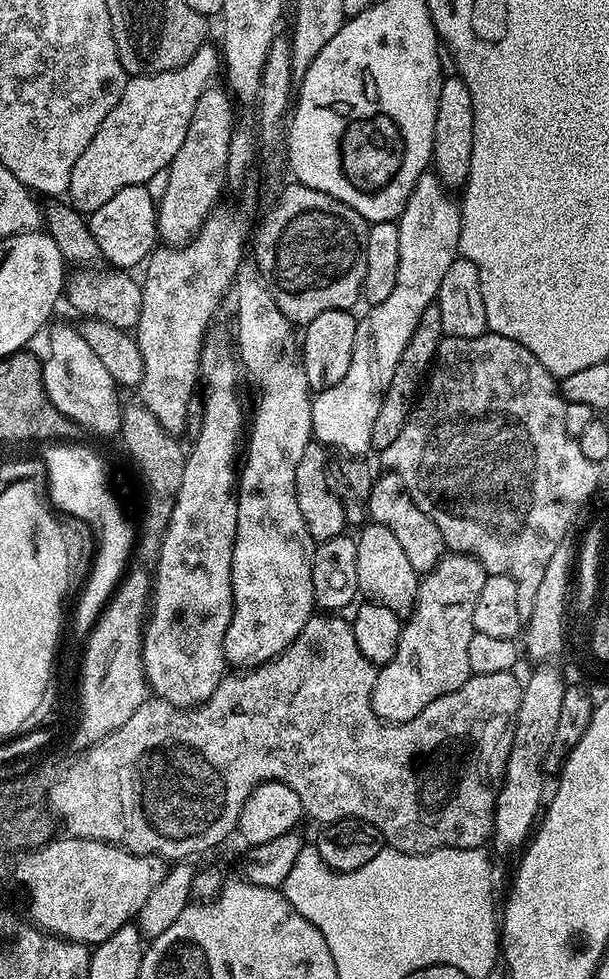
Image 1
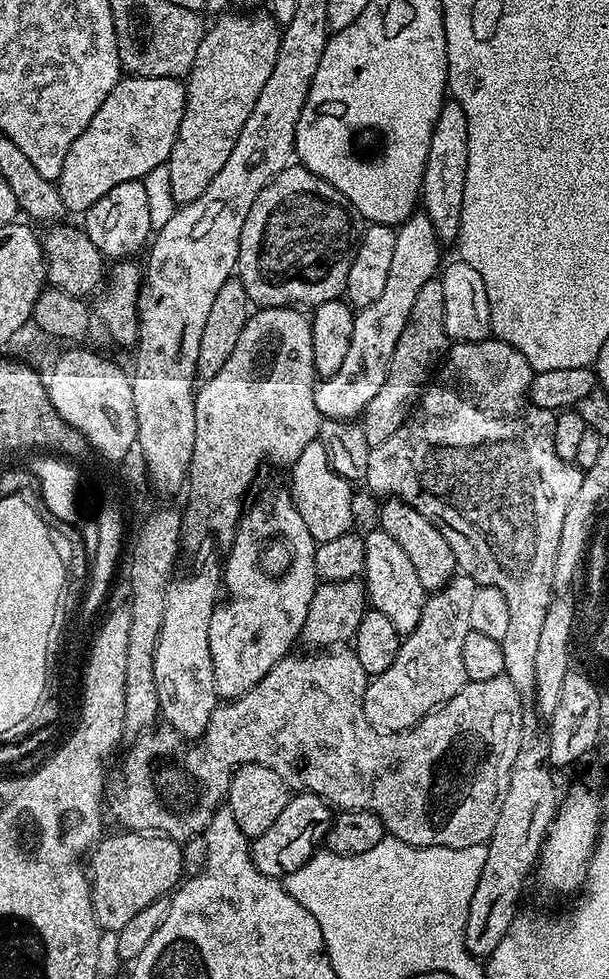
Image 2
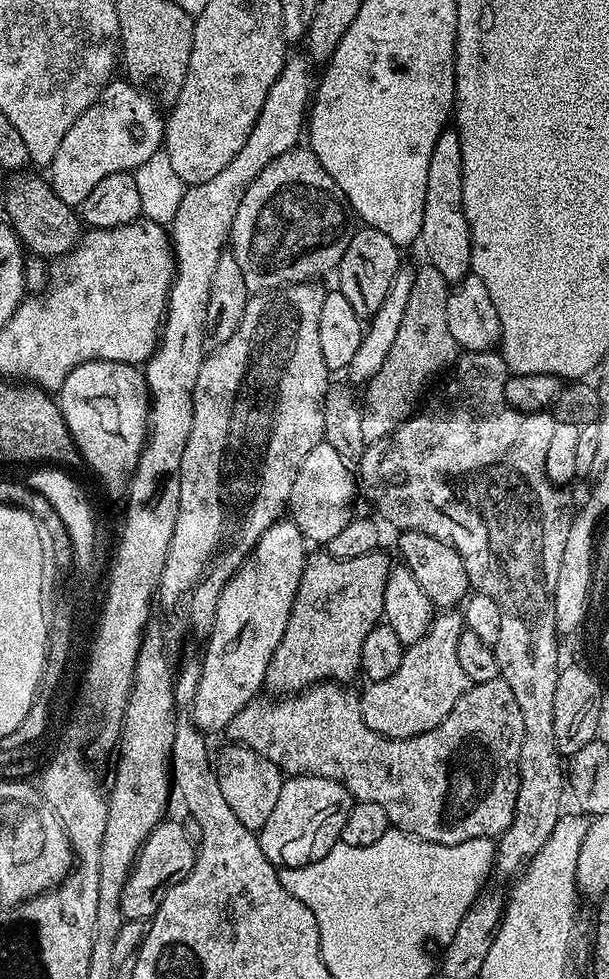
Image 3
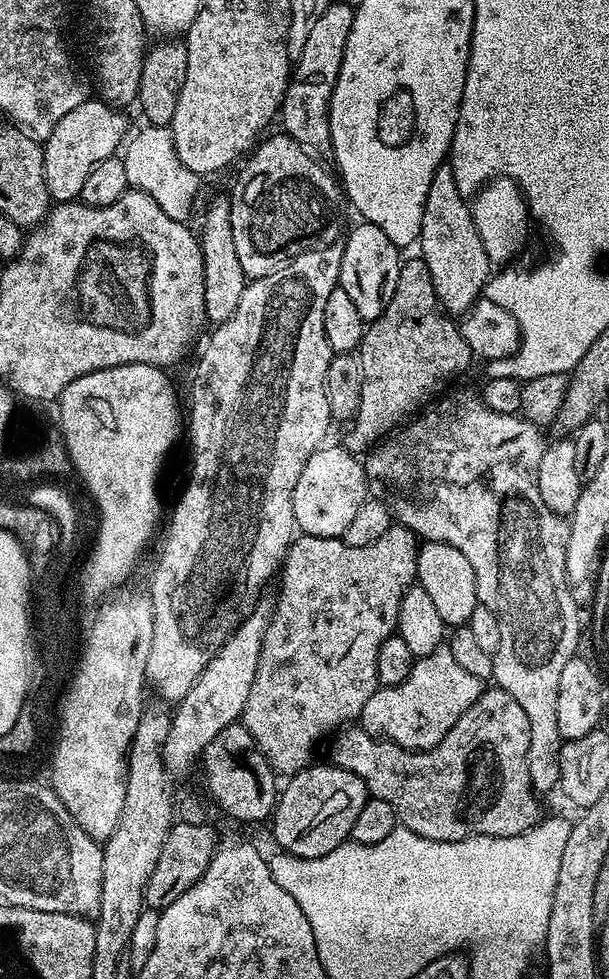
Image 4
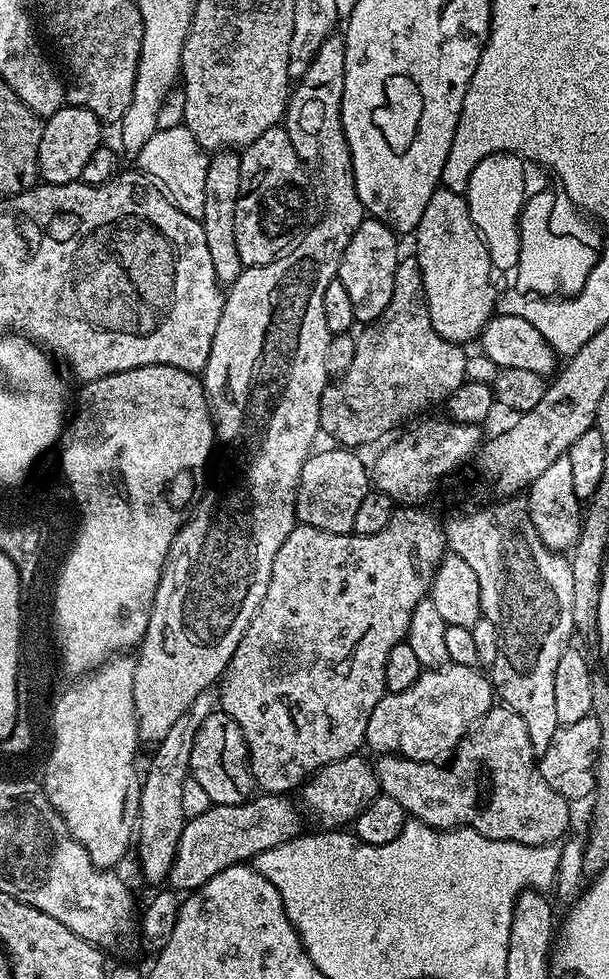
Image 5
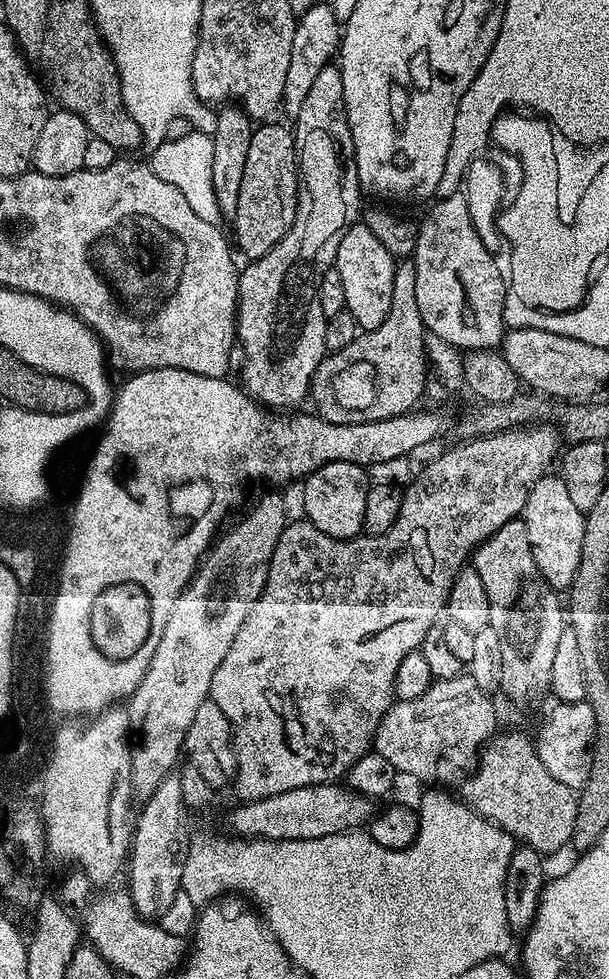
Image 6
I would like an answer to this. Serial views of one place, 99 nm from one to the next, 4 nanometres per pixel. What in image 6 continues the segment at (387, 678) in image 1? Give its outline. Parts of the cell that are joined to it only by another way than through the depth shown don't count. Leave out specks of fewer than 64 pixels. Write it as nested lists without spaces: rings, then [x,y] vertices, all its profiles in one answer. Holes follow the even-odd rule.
[[[461,674],[454,678],[446,678],[445,680],[433,680],[431,686],[426,690],[426,694],[422,694],[418,698],[410,698],[409,700],[396,700],[392,707],[389,708],[387,714],[382,718],[382,722],[376,731],[374,741],[374,751],[382,754],[382,758],[386,758],[386,762],[390,762],[390,766],[396,768],[397,773],[413,776],[416,780],[456,780],[463,781],[464,777],[469,775],[475,769],[481,755],[482,749],[489,740],[492,739],[496,728],[496,708],[492,705],[493,697],[489,693],[483,692],[478,686],[478,682],[474,682],[471,674]]]

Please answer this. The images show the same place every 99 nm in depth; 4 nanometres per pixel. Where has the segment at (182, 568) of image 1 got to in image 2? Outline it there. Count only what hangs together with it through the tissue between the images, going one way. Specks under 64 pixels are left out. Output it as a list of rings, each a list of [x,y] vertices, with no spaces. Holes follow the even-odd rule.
[[[204,564],[197,572],[192,572],[189,576],[173,579],[168,587],[168,597],[166,598],[166,615],[162,618],[162,634],[158,634],[158,650],[154,650],[154,682],[158,686],[158,702],[160,703],[160,715],[163,723],[169,728],[173,728],[177,734],[185,738],[199,738],[203,736],[206,726],[210,722],[212,712],[218,706],[216,687],[214,686],[214,658],[210,658],[210,618],[215,614],[218,605],[222,600],[222,568],[217,564]]]

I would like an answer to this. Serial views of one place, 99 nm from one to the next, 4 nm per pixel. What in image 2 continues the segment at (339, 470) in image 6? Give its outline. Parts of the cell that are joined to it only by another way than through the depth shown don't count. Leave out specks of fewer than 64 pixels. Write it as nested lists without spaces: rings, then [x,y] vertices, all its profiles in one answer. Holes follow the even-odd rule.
[[[319,439],[310,442],[310,446],[306,446],[302,454],[298,454],[296,461],[290,465],[290,472],[292,472],[292,484],[290,483],[292,501],[294,506],[298,506],[298,514],[302,514],[302,522],[306,522],[306,530],[310,530],[317,544],[330,542],[330,538],[338,538],[353,531],[353,485],[330,466],[326,446]]]

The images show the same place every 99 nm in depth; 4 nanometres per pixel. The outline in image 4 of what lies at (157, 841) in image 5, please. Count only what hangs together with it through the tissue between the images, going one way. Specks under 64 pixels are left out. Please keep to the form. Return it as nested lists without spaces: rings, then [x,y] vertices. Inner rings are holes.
[[[257,603],[252,611],[237,624],[228,635],[228,641],[218,650],[218,654],[202,670],[198,682],[175,705],[172,712],[170,734],[164,743],[164,765],[169,777],[184,776],[192,768],[192,763],[201,759],[204,747],[226,726],[241,719],[246,698],[250,698],[250,686],[254,686],[254,674],[258,670],[258,658],[262,638],[270,615],[269,605]]]

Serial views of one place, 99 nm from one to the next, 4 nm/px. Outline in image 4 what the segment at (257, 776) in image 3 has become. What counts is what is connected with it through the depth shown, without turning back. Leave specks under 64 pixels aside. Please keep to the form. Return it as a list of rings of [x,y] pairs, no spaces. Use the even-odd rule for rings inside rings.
[[[243,723],[226,726],[226,730],[220,731],[214,742],[204,747],[203,764],[208,792],[230,819],[241,820],[244,824],[256,824],[259,820],[267,821],[271,817],[278,795],[278,776],[268,765],[267,758],[260,753],[254,738],[244,729]]]

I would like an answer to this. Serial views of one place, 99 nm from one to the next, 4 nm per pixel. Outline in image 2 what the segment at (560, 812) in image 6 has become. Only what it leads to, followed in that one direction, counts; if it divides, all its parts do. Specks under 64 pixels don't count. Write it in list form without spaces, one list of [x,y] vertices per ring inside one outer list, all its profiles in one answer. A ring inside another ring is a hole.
[[[308,650],[305,656],[289,654],[278,661],[246,694],[242,694],[236,700],[229,700],[221,703],[212,712],[210,722],[206,726],[203,736],[189,742],[185,737],[180,736],[173,728],[167,726],[153,726],[147,732],[140,733],[131,741],[132,749],[124,756],[120,764],[120,773],[116,781],[111,781],[110,796],[112,792],[112,812],[120,826],[127,826],[134,832],[150,832],[161,836],[169,836],[177,842],[185,842],[190,838],[201,835],[204,828],[210,822],[210,818],[216,813],[217,808],[225,803],[232,775],[237,768],[243,764],[261,764],[274,774],[278,774],[287,782],[289,789],[296,792],[312,792],[328,801],[329,805],[336,810],[366,810],[374,814],[384,823],[384,831],[387,835],[398,838],[410,846],[419,848],[465,848],[466,846],[478,846],[487,844],[490,834],[494,834],[494,826],[498,826],[498,810],[502,810],[502,802],[508,793],[510,786],[510,774],[514,770],[514,758],[518,758],[520,749],[520,732],[522,726],[522,714],[525,705],[520,699],[518,690],[514,690],[514,682],[510,682],[508,676],[502,675],[498,678],[490,678],[486,682],[474,682],[473,680],[462,686],[454,698],[450,698],[443,706],[422,718],[412,728],[404,732],[381,732],[380,729],[370,726],[370,722],[364,713],[364,695],[368,689],[369,677],[366,670],[362,670],[362,662],[358,662],[355,651],[340,652],[344,650]]]

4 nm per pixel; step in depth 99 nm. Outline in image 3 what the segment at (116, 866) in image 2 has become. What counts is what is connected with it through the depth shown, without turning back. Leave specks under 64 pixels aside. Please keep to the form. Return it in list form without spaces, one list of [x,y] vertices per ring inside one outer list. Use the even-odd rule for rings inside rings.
[[[171,818],[161,820],[160,825],[146,838],[146,842],[136,855],[132,872],[128,876],[126,886],[122,890],[120,908],[124,912],[125,921],[136,920],[141,922],[151,921],[152,916],[162,906],[162,898],[190,874],[196,861],[197,847],[190,844],[180,822]]]

